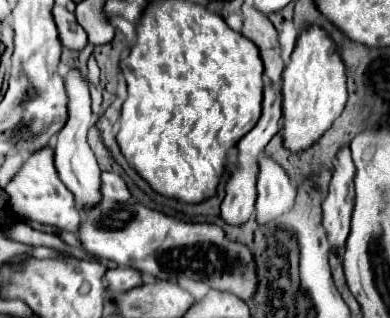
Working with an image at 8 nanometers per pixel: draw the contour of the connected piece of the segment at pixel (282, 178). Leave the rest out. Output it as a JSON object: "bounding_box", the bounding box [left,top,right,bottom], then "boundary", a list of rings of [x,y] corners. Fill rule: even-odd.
{"bounding_box":[255,156,297,224],"boundary":[[[261,156],[255,202],[257,224],[269,224],[287,214],[295,204],[295,196],[297,190],[291,186],[285,170],[275,160]]]}

